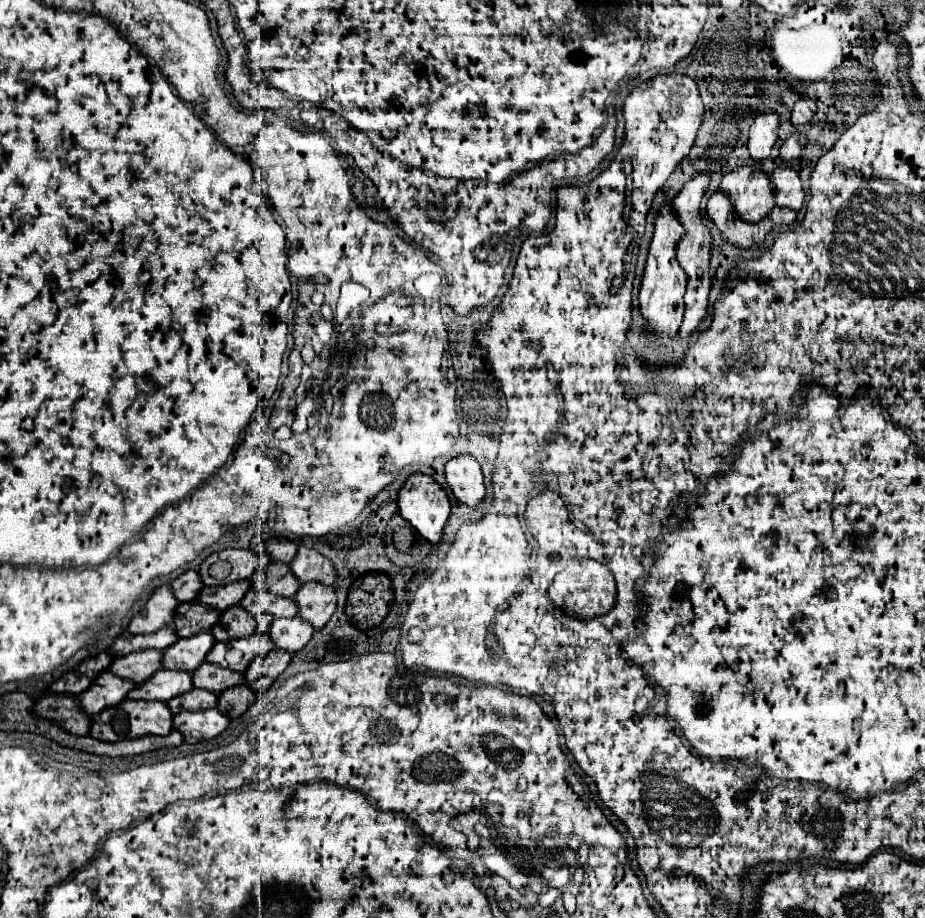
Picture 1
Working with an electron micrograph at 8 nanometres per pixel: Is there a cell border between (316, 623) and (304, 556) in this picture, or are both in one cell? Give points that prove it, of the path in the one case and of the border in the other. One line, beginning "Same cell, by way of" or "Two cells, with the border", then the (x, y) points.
Two cells, with the border (302, 584), (310, 582), (319, 582), (323, 583), (323, 585), (334, 586)

